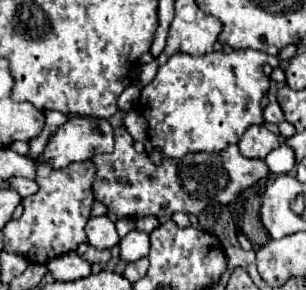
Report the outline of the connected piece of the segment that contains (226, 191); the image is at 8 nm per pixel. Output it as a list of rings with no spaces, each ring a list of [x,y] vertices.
[[[124,127],[114,129],[114,151],[110,155],[94,157],[96,179],[94,197],[104,203],[116,217],[170,217],[176,211],[186,215],[200,215],[212,205],[232,205],[236,197],[268,175],[262,159],[242,157],[236,145],[228,145],[222,153],[188,153],[182,159],[164,159],[162,165],[154,165],[148,153],[138,153],[132,145],[130,133]]]

